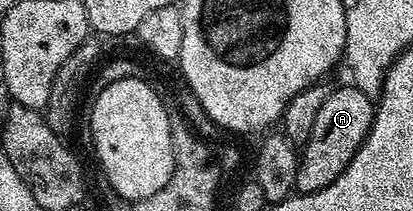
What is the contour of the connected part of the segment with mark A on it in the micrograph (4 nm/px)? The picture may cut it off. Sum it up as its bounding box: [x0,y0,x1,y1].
[294,84,375,193]

